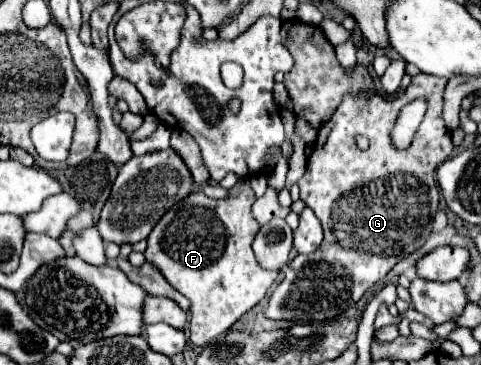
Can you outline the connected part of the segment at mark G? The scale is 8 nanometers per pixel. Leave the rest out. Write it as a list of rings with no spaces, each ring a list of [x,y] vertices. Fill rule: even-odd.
[[[420,73],[420,85],[410,83],[406,93],[402,97],[384,101],[378,95],[366,97],[362,93],[358,95],[346,95],[332,115],[332,119],[318,131],[318,139],[314,141],[312,155],[306,163],[306,173],[298,181],[300,187],[300,199],[316,213],[316,217],[322,221],[324,227],[324,241],[322,245],[310,253],[310,255],[296,255],[286,271],[284,279],[278,283],[278,287],[272,291],[266,317],[268,319],[290,319],[296,323],[314,323],[314,321],[330,321],[342,315],[346,309],[356,305],[362,295],[376,285],[380,279],[386,277],[386,273],[404,257],[408,257],[412,251],[424,245],[424,241],[430,235],[430,223],[438,209],[438,187],[434,173],[440,163],[444,163],[454,153],[452,137],[444,125],[442,119],[442,107],[444,107],[444,89],[448,79],[440,77],[428,77]],[[424,99],[428,101],[428,111],[424,115],[424,121],[420,123],[420,129],[416,131],[412,143],[408,149],[396,149],[390,137],[392,127],[396,125],[396,119],[408,103]],[[356,135],[364,135],[370,141],[370,147],[366,151],[356,147]]]

